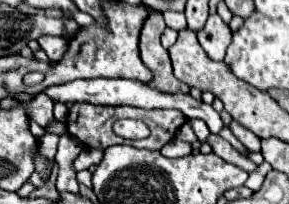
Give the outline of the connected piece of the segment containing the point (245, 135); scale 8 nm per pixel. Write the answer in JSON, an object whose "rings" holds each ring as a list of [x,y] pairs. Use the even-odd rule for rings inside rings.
{"rings":[[[232,122],[230,124],[230,130],[232,134],[250,150],[250,152],[258,152],[260,150],[260,138],[256,134],[252,134],[250,130],[246,130],[244,126],[240,126],[238,122]]]}

